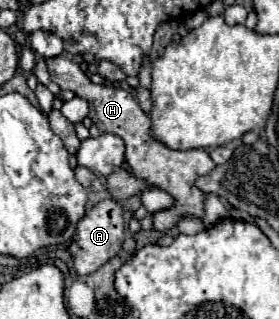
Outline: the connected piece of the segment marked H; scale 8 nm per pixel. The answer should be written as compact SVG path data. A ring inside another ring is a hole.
M62 56L50 58L50 60L46 60L46 64L48 64L50 80L56 82L60 86L60 90L70 90L70 92L74 92L74 96L80 96L88 102L88 108L90 108L88 116L92 118L92 122L98 126L100 132L112 132L124 140L126 160L128 160L134 176L148 180L156 188L166 190L168 194L172 194L176 198L176 206L172 210L162 210L162 212L154 214L154 230L166 232L168 228L172 228L178 222L178 218L182 214L192 214L192 216L202 218L204 192L200 192L194 186L194 178L208 174L216 168L214 160L208 156L206 150L172 150L172 148L168 148L160 140L152 138L150 116L142 112L142 108L138 106L138 102L134 100L134 96L128 90L92 84L90 78L80 70L80 66L76 62L62 58Z

